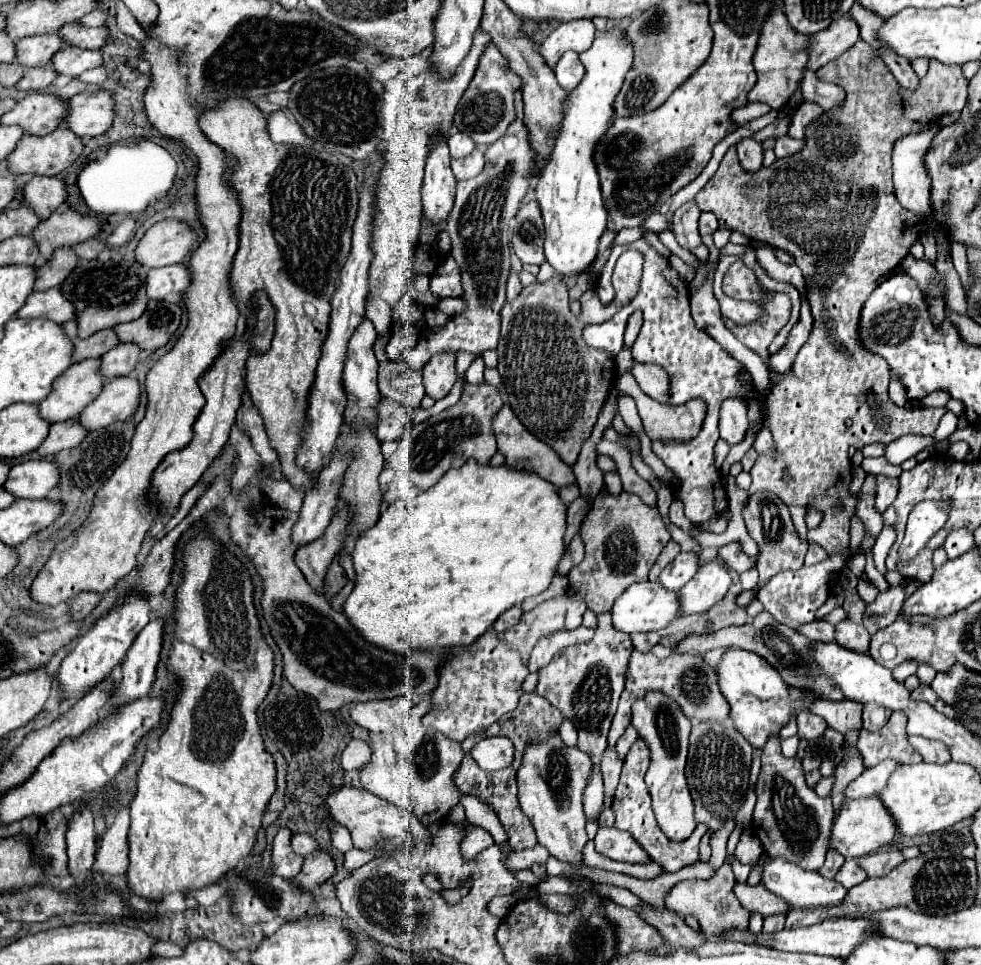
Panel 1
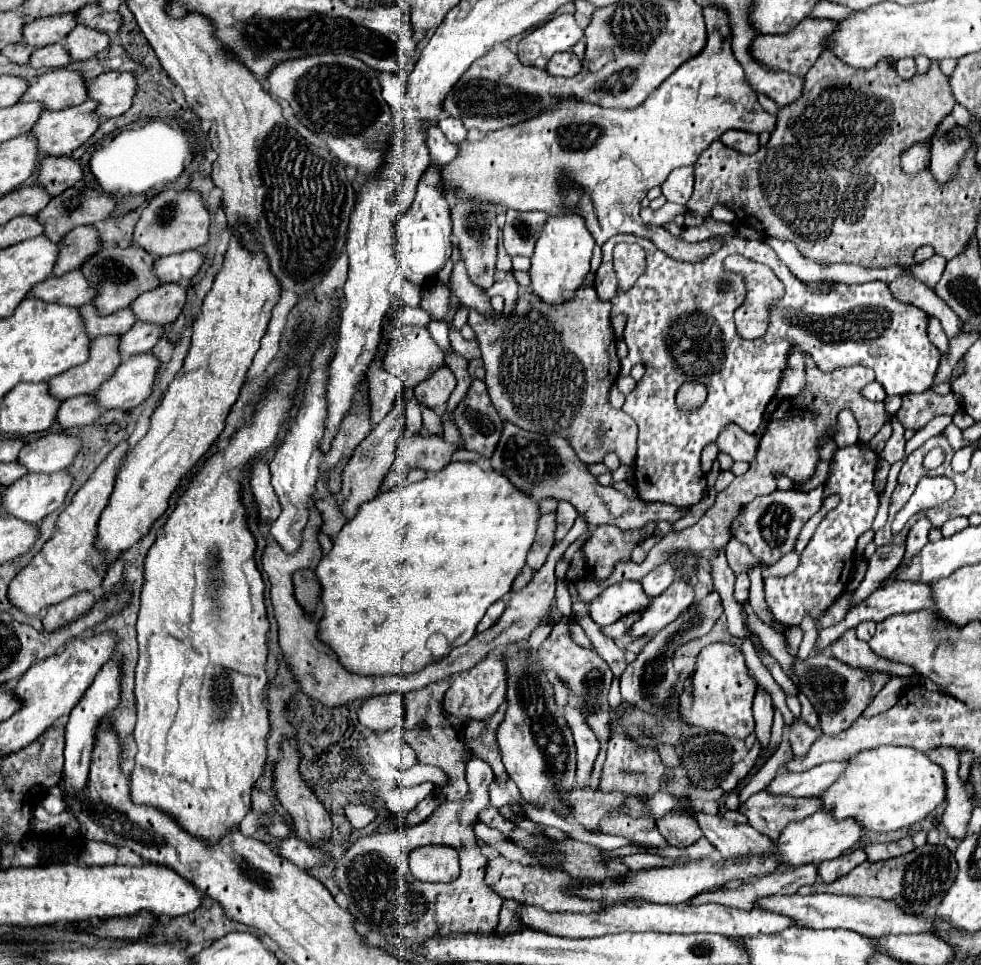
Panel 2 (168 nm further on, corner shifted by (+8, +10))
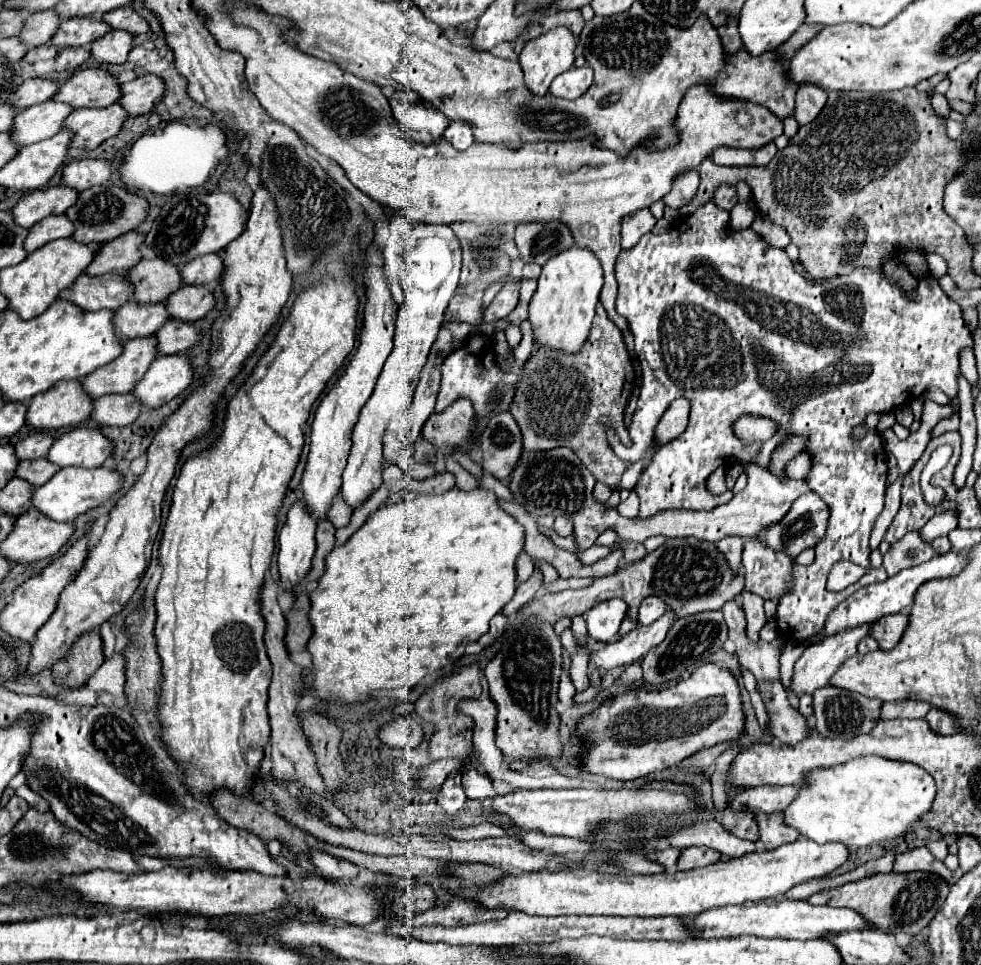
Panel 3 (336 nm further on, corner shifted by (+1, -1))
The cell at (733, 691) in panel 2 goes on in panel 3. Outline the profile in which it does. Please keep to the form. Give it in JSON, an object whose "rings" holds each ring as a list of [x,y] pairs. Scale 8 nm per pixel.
{"rings":[[[705,663],[693,675],[665,691],[627,691],[601,705],[579,723],[583,735],[583,763],[589,773],[617,781],[633,781],[723,741],[739,741],[745,731],[745,713],[735,675],[717,663]]]}

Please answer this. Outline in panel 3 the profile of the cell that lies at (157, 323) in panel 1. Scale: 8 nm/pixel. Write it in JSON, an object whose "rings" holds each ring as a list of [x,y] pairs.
{"rings":[[[183,285],[165,299],[169,319],[197,321],[213,307],[213,295],[197,285]]]}

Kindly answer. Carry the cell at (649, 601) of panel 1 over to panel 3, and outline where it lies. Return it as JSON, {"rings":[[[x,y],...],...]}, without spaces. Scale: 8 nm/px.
{"rings":[[[609,599],[595,605],[587,613],[587,633],[593,641],[611,641],[617,635],[621,621],[625,619],[627,603],[621,599]]]}

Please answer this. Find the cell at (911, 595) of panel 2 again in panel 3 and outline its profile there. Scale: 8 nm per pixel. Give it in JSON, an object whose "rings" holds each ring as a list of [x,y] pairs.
{"rings":[[[865,623],[865,627],[859,627],[857,631],[841,631],[841,635],[833,635],[833,639],[809,645],[795,663],[791,689],[801,695],[825,687],[837,667],[857,653],[859,641],[869,637],[869,627],[873,627],[873,623]]]}

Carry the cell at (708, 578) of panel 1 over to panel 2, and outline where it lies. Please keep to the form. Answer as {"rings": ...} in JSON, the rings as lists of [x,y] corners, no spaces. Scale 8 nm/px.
{"rings":[[[674,580],[660,596],[656,596],[650,602],[650,608],[642,612],[640,620],[636,620],[630,626],[628,636],[638,638],[638,636],[656,634],[662,626],[670,624],[682,612],[686,612],[692,600],[694,600],[694,582],[686,584],[686,580]]]}

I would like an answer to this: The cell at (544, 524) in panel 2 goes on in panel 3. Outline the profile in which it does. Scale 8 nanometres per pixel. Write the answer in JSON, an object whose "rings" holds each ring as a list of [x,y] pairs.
{"rings":[[[535,567],[533,575],[531,575],[525,583],[521,583],[521,585],[517,587],[513,599],[503,607],[503,613],[505,613],[507,617],[515,615],[525,603],[529,603],[529,599],[533,599],[533,595],[535,595],[541,587],[543,587],[543,573],[541,573],[539,567]]]}

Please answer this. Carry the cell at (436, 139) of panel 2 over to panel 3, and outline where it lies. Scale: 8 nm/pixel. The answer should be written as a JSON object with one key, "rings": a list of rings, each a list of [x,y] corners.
{"rings":[[[391,101],[391,109],[399,127],[421,143],[437,143],[437,139],[443,139],[443,131],[449,125],[449,119],[445,119],[445,115],[425,109],[419,103],[407,107],[403,103]]]}

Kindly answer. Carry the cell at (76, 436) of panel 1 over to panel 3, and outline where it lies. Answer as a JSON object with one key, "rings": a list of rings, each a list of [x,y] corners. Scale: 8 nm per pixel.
{"rings":[[[105,395],[93,401],[91,421],[99,427],[125,427],[141,413],[141,405],[133,395]]]}

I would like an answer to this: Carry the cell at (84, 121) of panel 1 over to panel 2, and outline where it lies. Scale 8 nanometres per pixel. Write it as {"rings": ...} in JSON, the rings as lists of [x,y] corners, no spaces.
{"rings":[[[106,72],[88,84],[88,96],[98,100],[98,116],[102,120],[124,114],[132,106],[136,94],[136,76],[132,72]]]}

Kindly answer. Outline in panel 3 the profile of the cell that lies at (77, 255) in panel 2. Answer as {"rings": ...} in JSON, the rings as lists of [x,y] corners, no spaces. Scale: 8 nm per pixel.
{"rings":[[[131,231],[129,235],[121,235],[111,243],[103,243],[95,253],[93,263],[85,269],[85,275],[95,277],[111,271],[131,269],[141,259],[139,245],[143,245],[143,235],[135,231]]]}

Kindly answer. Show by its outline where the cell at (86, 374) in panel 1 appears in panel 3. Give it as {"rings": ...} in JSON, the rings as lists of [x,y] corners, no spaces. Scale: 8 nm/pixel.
{"rings":[[[153,335],[125,341],[123,353],[115,361],[107,363],[105,367],[99,367],[97,371],[81,379],[83,391],[89,393],[89,399],[97,399],[111,393],[129,393],[143,377],[151,361],[157,357],[155,345],[157,341]]]}

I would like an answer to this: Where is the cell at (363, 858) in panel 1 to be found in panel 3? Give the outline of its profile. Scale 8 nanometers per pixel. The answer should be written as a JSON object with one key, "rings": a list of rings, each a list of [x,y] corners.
{"rings":[[[453,771],[453,773],[447,777],[447,781],[441,785],[435,803],[437,803],[437,807],[439,807],[445,815],[453,817],[453,815],[457,815],[457,811],[463,807],[465,799],[467,799],[467,797],[465,797],[465,793],[463,793],[463,789],[461,789],[461,771]]]}

